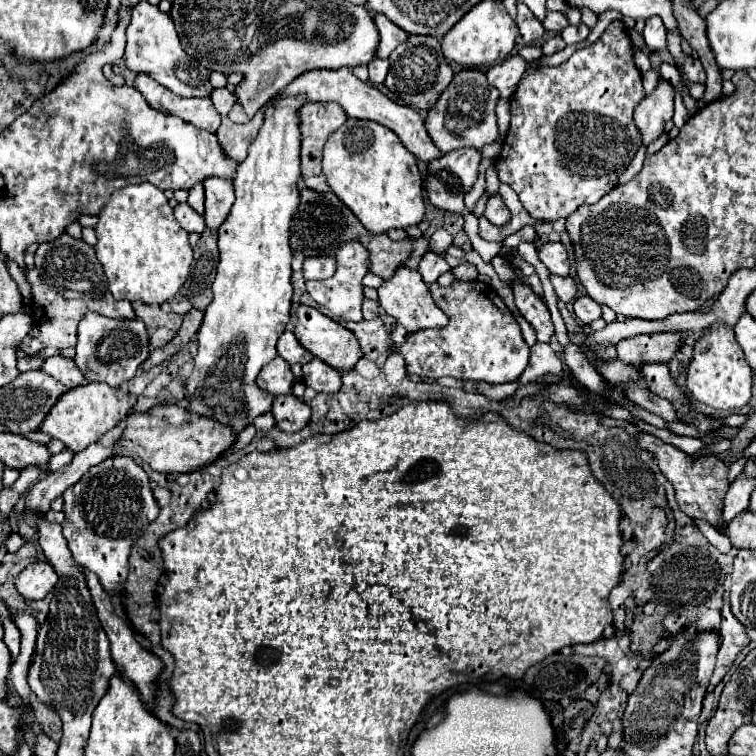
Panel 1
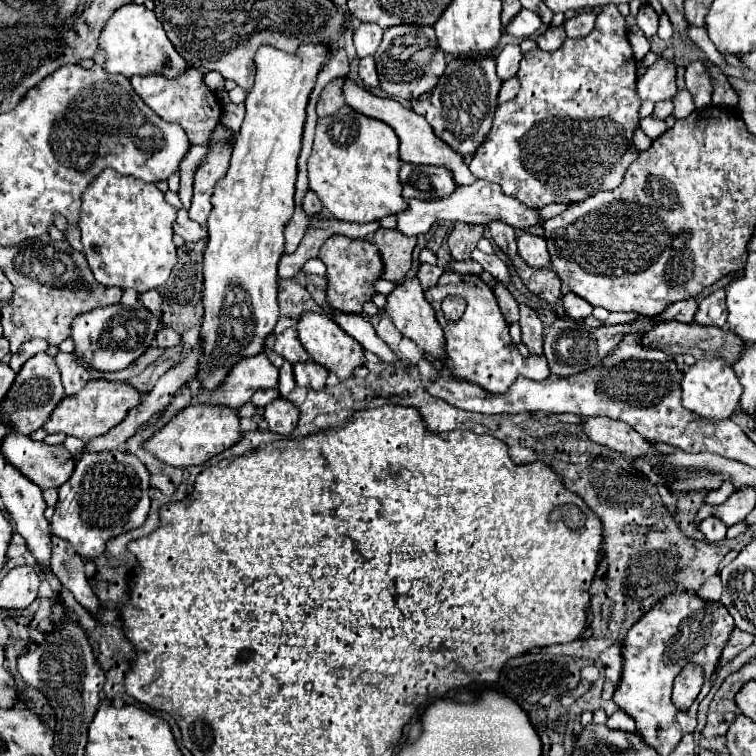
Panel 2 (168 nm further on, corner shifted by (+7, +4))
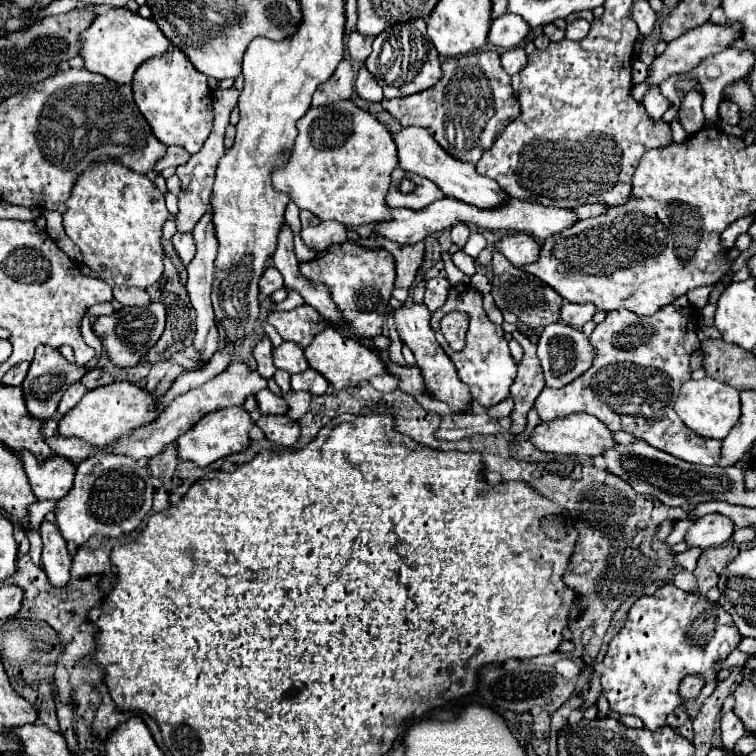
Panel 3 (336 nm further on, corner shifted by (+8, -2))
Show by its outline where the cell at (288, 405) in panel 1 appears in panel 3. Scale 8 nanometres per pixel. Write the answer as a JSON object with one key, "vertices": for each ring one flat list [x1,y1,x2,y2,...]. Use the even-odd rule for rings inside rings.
{"vertices":[[261,415,257,419,257,425,265,433,265,437,277,445,293,447,299,439,299,425,287,415]]}

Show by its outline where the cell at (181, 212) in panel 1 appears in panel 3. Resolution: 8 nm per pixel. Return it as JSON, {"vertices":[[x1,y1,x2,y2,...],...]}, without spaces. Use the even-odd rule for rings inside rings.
{"vertices":[[175,233,173,235,173,247,177,251,177,255,181,257,183,265,189,265,195,257,195,241,193,241,193,235,191,233]]}

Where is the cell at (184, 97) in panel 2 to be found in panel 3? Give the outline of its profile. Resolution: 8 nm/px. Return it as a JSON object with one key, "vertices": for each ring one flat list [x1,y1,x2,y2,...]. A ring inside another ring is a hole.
{"vertices":[[171,45,161,57,143,61,135,71,131,87,139,111,151,125,153,135,163,145,179,145,191,155,201,149,205,137,209,137,209,125,213,125,211,91,207,87,207,77,193,69,191,61,185,57,185,53,181,53,181,49]]}

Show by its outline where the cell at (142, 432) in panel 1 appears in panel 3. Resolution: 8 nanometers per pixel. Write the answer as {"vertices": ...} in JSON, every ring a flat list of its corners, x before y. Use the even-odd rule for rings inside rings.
{"vertices":[[227,407,221,411,213,411,207,413,201,421,197,421,197,425,193,429,189,429,185,435,181,435,177,439,177,451,179,457,185,461,193,461,199,467,207,467,209,463,233,455,233,453,241,453,249,447,249,429,253,427,249,413,243,407]]}

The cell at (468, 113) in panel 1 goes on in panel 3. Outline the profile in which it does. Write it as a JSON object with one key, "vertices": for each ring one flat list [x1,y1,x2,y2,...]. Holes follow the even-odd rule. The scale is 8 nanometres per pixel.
{"vertices":[[477,51,457,59,443,61,443,77,431,89,409,97,383,99,381,107,389,111,401,127,423,127,455,159,477,163,493,145,509,121,519,115,519,103,511,89,511,77,501,67,497,51]]}

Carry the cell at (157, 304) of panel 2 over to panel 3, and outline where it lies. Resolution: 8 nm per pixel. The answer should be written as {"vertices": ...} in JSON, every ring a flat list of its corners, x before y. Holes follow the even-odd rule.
{"vertices":[[115,287,113,289,113,297,121,305,139,305,141,307,141,305,147,305,149,303,147,291,131,289,131,287]]}

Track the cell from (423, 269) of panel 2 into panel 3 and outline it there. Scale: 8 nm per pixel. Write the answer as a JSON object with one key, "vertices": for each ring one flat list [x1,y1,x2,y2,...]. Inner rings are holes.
{"vertices":[[441,277,429,279,429,281,425,283,425,305,427,305,427,309,429,309,431,313,437,311,437,309,447,301,449,289,451,289,449,281,447,281,447,279,441,279]]}

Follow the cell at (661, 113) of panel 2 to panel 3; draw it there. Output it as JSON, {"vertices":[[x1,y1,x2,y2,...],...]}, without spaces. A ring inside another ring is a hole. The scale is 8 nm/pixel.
{"vertices":[[729,47,713,57,705,57,695,69,691,69,689,73,681,73,681,75,675,75,664,81,660,85,661,94,671,101,674,105,680,105,680,99,678,99,677,91,675,88,675,82,679,79,691,79,691,81,697,81,701,85,701,93,703,93,703,113,705,113,705,119,707,121,713,121,719,117,719,103,721,103,721,93,723,93,723,87,733,83,733,81,739,81,743,77,747,77,753,69,753,63,755,63,755,57,751,51,747,49,735,49,735,47]]}

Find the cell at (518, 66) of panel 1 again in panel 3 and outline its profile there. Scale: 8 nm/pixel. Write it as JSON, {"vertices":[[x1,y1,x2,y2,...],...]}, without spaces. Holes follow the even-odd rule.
{"vertices":[[515,47,515,49,505,51,501,55,501,61,503,61,503,69,509,75,515,75,515,73,519,73,527,65,527,53,525,53,523,47]]}

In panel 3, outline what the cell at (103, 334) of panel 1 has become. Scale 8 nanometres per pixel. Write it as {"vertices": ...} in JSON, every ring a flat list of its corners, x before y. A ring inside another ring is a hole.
{"vertices":[[151,301,145,307,121,307,111,315,99,317,93,327,101,345,107,349,109,359,121,367,137,365,145,357,147,349,151,349,155,341,161,337,163,329,165,329,165,305,161,301]]}

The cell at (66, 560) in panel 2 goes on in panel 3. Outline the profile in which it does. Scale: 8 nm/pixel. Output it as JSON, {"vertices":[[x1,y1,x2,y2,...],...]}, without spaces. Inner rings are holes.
{"vertices":[[43,521,39,527,41,539,43,539,43,553,41,563,45,559,45,575,49,577,51,585,65,587,69,581,69,567,71,567,71,555,67,551,67,541,61,537,55,523]]}

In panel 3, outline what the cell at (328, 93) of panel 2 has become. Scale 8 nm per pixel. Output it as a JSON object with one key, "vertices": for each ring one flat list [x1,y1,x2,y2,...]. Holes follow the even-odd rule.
{"vertices":[[341,61,337,71,333,73,333,77,327,83,317,87,317,91,313,95,313,105,319,107,319,105,333,103,333,101,341,101,341,99,351,99,353,79,355,79,355,75,353,75,351,63]]}

